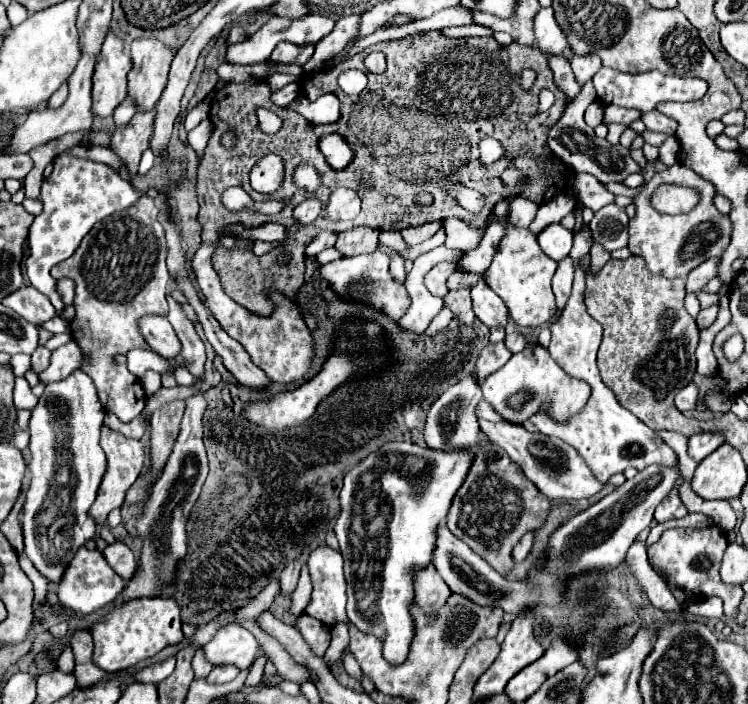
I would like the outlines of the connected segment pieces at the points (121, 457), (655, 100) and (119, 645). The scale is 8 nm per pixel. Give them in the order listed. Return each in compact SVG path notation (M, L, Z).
M106 425L102 427L102 437L100 437L100 447L104 449L106 453L106 459L108 459L108 469L106 469L106 475L102 479L102 485L98 489L98 497L96 501L92 503L90 507L90 517L96 521L96 525L104 525L106 523L106 517L112 509L116 507L122 507L124 503L124 495L128 491L128 487L138 479L142 467L144 467L144 445L136 439L128 439L124 437L122 433L116 433L112 429L108 429Z
M602 67L592 77L592 83L596 87L598 99L604 105L618 105L618 107L626 107L626 109L638 109L640 113L650 113L664 101L682 101L682 103L684 101L696 101L696 99L704 97L704 93L708 91L708 83L704 79L696 79L696 77L676 77L676 75L664 75L660 71L628 75L628 73L608 69L608 67Z
M172 597L128 601L122 607L108 613L102 621L98 621L92 627L92 637L94 637L92 663L104 671L124 671L158 655L166 647L180 645L180 641L184 641L180 607Z

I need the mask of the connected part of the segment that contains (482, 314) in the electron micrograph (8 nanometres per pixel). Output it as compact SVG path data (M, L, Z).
M480 281L476 287L472 287L472 303L474 303L476 317L482 323L486 323L488 327L506 325L508 309L506 309L504 301L484 281Z

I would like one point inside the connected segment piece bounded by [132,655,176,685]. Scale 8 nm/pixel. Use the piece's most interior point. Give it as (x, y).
(155, 673)

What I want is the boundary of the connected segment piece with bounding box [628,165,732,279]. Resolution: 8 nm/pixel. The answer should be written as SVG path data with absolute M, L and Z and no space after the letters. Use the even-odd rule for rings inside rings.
M672 165L662 173L656 173L648 183L642 185L640 193L634 197L636 217L630 219L630 243L628 243L628 249L632 251L632 255L642 255L650 273L662 275L668 279L686 277L694 267L698 267L706 259L720 257L730 245L732 221L728 215L722 215L714 207L714 195L716 195L714 185L706 179L700 179L700 175L696 175L692 169L684 165ZM660 183L694 187L700 191L700 203L686 215L656 213L656 209L650 205L650 197Z

